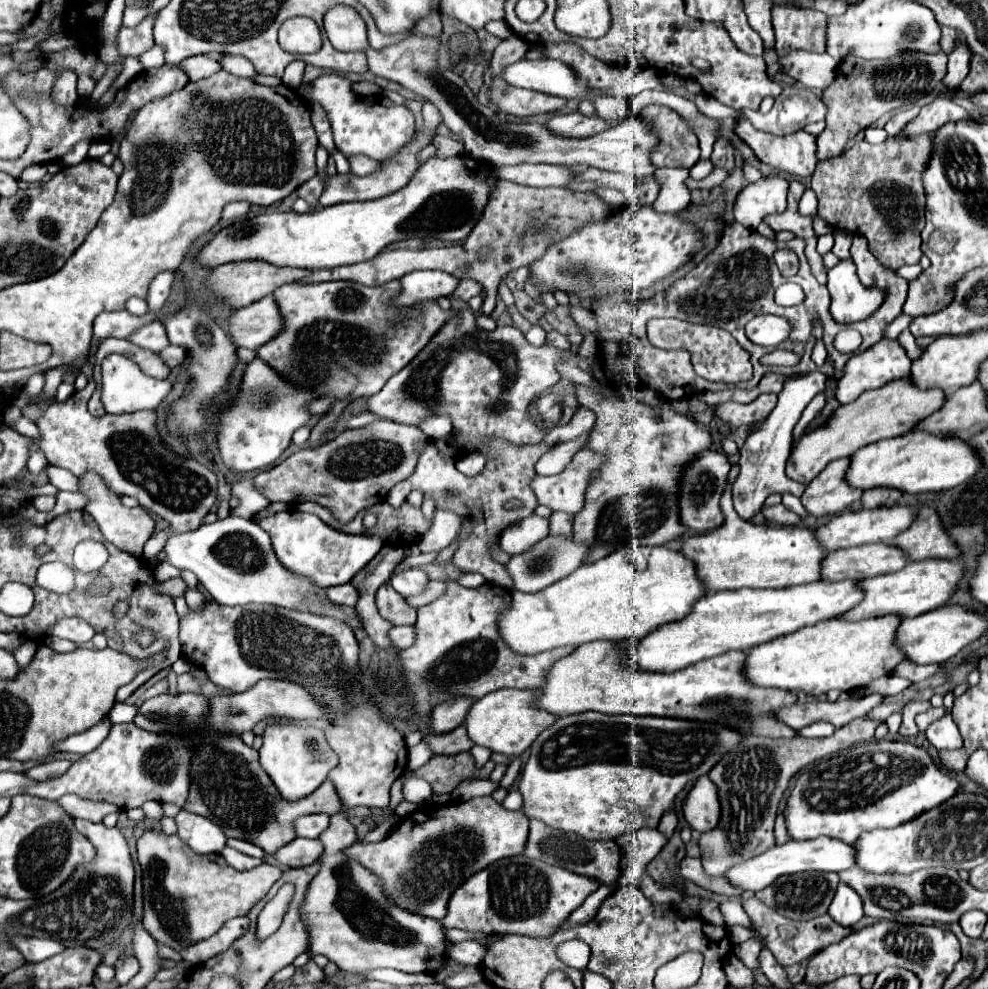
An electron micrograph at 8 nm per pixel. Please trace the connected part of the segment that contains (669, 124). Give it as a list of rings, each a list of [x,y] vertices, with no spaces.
[[[653,105],[641,115],[655,123],[659,135],[659,145],[651,155],[655,167],[693,167],[699,161],[697,137],[673,109]]]

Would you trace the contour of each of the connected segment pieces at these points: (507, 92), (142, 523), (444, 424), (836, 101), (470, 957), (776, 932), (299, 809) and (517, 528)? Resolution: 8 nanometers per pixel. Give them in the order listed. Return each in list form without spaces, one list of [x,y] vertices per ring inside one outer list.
[[[503,63],[489,65],[489,67],[493,71],[489,99],[499,111],[503,111],[507,115],[515,115],[515,117],[531,117],[531,115],[539,115],[539,113],[553,113],[565,105],[565,99],[551,97],[545,93],[535,93],[529,89],[519,89],[519,87],[505,83],[501,79],[501,73],[507,65],[503,65]]]
[[[87,471],[85,475],[79,477],[79,493],[83,493],[89,499],[85,505],[85,511],[95,517],[95,521],[99,523],[99,529],[107,541],[111,541],[115,547],[119,547],[127,553],[133,553],[133,555],[143,553],[143,545],[153,535],[153,529],[155,529],[155,521],[149,511],[145,511],[143,507],[135,507],[135,509],[125,507],[121,503],[121,497],[117,493],[113,493],[95,471]]]
[[[431,415],[431,417],[423,419],[417,427],[419,427],[429,439],[439,439],[439,437],[447,435],[447,433],[453,429],[449,415]]]
[[[903,53],[895,59],[885,61],[885,65],[875,65],[875,61],[863,59],[845,59],[839,67],[837,79],[823,91],[823,103],[829,107],[825,117],[825,129],[817,137],[817,155],[819,159],[831,159],[843,153],[849,139],[857,135],[859,129],[869,127],[885,111],[895,109],[897,101],[909,101],[907,97],[919,97],[931,93],[943,79],[947,67],[947,55],[919,55]]]
[[[463,941],[463,943],[451,945],[449,955],[453,959],[457,959],[459,963],[479,967],[481,961],[483,961],[483,957],[485,957],[485,947],[479,945],[479,943],[475,943],[475,941]]]
[[[754,897],[744,901],[742,905],[754,923],[754,926],[756,926],[758,933],[767,941],[767,947],[775,955],[777,963],[781,963],[783,967],[789,967],[789,965],[807,961],[815,953],[823,951],[825,947],[829,947],[833,943],[839,943],[841,939],[845,939],[847,935],[853,933],[851,927],[843,927],[843,925],[835,923],[829,917],[829,913],[819,915],[819,917],[809,919],[809,921],[793,921],[793,919],[787,919],[787,917],[779,915],[777,911],[773,911],[771,907],[767,907],[765,903],[758,901]]]
[[[205,731],[199,733],[199,739],[191,769],[191,797],[187,799],[185,809],[211,819],[227,837],[249,841],[273,855],[297,837],[293,829],[293,821],[297,817],[311,813],[333,815],[341,809],[341,801],[329,779],[311,795],[297,801],[285,801],[269,775],[261,769],[259,753],[253,747],[247,747],[241,737],[213,735]]]
[[[531,515],[519,523],[513,523],[503,531],[501,535],[501,547],[507,553],[525,553],[533,547],[533,543],[539,543],[543,537],[549,535],[549,521],[539,519],[537,515]]]

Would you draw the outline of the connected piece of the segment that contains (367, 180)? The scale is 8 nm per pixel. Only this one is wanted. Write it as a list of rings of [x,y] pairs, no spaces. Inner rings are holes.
[[[425,101],[425,103],[423,103],[423,129],[417,131],[417,135],[399,151],[399,155],[395,153],[391,159],[383,161],[375,173],[365,175],[365,177],[357,177],[357,175],[353,175],[353,173],[347,173],[347,175],[339,175],[339,173],[337,173],[337,175],[329,177],[329,179],[325,181],[325,189],[323,189],[323,195],[321,195],[321,199],[319,199],[319,205],[321,205],[321,207],[327,207],[327,205],[345,203],[345,201],[369,201],[369,199],[379,199],[379,197],[385,197],[385,195],[389,195],[389,193],[393,193],[393,191],[399,191],[403,185],[409,183],[409,179],[411,179],[411,177],[415,175],[415,171],[419,169],[419,159],[417,159],[417,155],[419,155],[421,149],[425,149],[425,147],[433,141],[433,137],[435,137],[437,127],[439,127],[441,121],[443,121],[443,119],[441,119],[439,109],[437,109],[433,103]]]

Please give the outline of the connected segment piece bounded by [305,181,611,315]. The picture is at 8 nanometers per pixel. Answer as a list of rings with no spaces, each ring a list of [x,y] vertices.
[[[499,181],[487,211],[483,213],[485,221],[479,221],[475,231],[471,231],[469,239],[465,245],[457,249],[421,249],[421,251],[411,251],[411,249],[397,249],[397,251],[381,251],[377,257],[371,261],[355,263],[355,265],[345,265],[345,267],[333,267],[333,269],[319,269],[313,271],[307,283],[317,283],[317,281],[337,281],[337,279],[349,279],[357,281],[361,285],[381,285],[391,279],[401,279],[401,275],[407,275],[415,269],[439,269],[453,273],[457,277],[469,277],[475,279],[483,285],[485,297],[481,309],[484,315],[490,315],[496,306],[497,287],[499,281],[523,267],[539,259],[543,255],[547,243],[551,243],[551,237],[555,231],[561,233],[571,233],[575,227],[581,223],[587,223],[591,219],[601,219],[611,213],[611,207],[597,199],[597,193],[593,191],[569,191],[561,187],[525,187],[517,185],[513,181]]]

